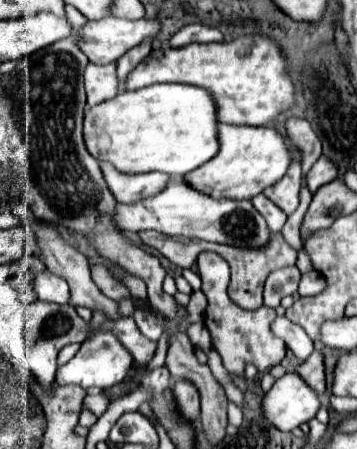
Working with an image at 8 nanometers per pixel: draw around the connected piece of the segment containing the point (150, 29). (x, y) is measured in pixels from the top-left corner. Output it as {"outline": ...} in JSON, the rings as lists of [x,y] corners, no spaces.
{"outline":[[[105,16],[101,20],[89,20],[81,30],[71,32],[71,36],[75,38],[77,46],[81,48],[81,52],[89,58],[89,62],[93,64],[109,64],[119,60],[127,50],[131,50],[133,46],[141,44],[141,40],[145,40],[147,36],[153,36],[159,32],[159,22],[157,20],[125,20],[125,18],[115,18],[115,16]]]}

